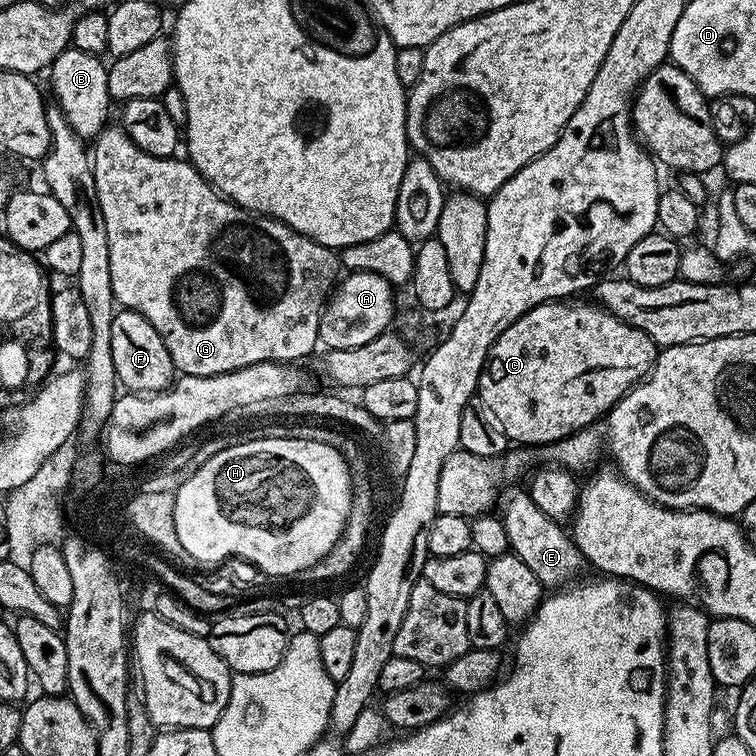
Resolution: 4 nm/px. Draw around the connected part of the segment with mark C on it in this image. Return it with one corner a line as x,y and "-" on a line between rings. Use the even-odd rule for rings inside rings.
549,302
539,304
536,308
531,308
525,316
518,318
507,328
498,339
492,343
492,348
488,352
488,357
484,363
484,369
480,375
480,387
478,389
478,398
494,410
498,422
502,422
502,430
506,430
509,441
518,443
520,446
543,446
553,444
556,440
561,440
567,436
573,436
576,432
581,432
584,428
597,423
601,418
608,415
609,410
614,407
627,392
636,387
652,368
656,365
658,355
658,345
647,336
642,330
622,322
617,316
611,316
605,308
600,307
595,302
589,304
572,304
576,302

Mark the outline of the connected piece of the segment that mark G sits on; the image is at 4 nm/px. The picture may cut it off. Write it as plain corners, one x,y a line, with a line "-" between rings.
109,126
101,130
94,141
94,147
91,149
90,159
98,202
102,206
102,218
106,218
106,235
110,241
110,286
114,286
114,298
121,309
142,314
148,319
150,326
158,330
158,334
166,342
172,367
177,373
185,376
217,376
267,360
300,362
296,360
310,355
318,348
320,316
337,283
336,275
341,275
342,272
339,255
333,249
314,242
308,236
301,236
278,220
239,208
237,204
221,196
187,159
146,154
146,150
142,150
124,133
123,127

